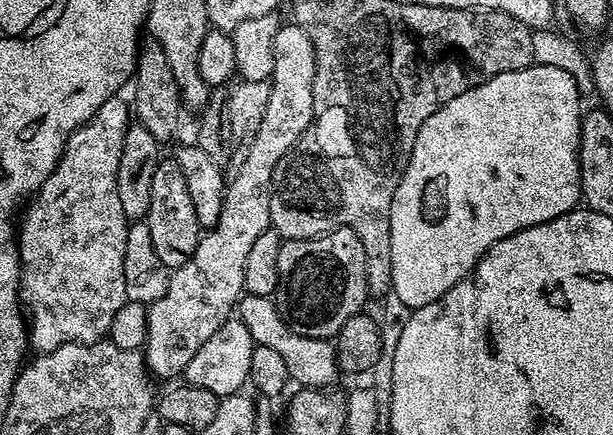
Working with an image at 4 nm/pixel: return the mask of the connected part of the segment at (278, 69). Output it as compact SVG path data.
M292 22L282 23L275 34L273 43L273 74L268 79L271 86L271 98L267 98L267 110L263 113L263 122L259 122L259 134L255 134L255 142L251 142L251 150L247 150L247 159L243 166L228 181L223 198L223 210L219 214L219 222L208 229L197 243L195 254L183 262L183 266L172 269L169 274L167 294L155 303L148 305L149 325L143 355L145 367L154 377L177 376L185 371L187 362L195 358L195 350L223 326L225 320L234 315L237 302L245 292L243 282L243 266L247 263L247 254L259 234L271 227L269 222L269 191L275 174L275 166L284 158L297 141L304 136L313 121L313 83L315 82L315 50L311 46L311 38L301 27Z

